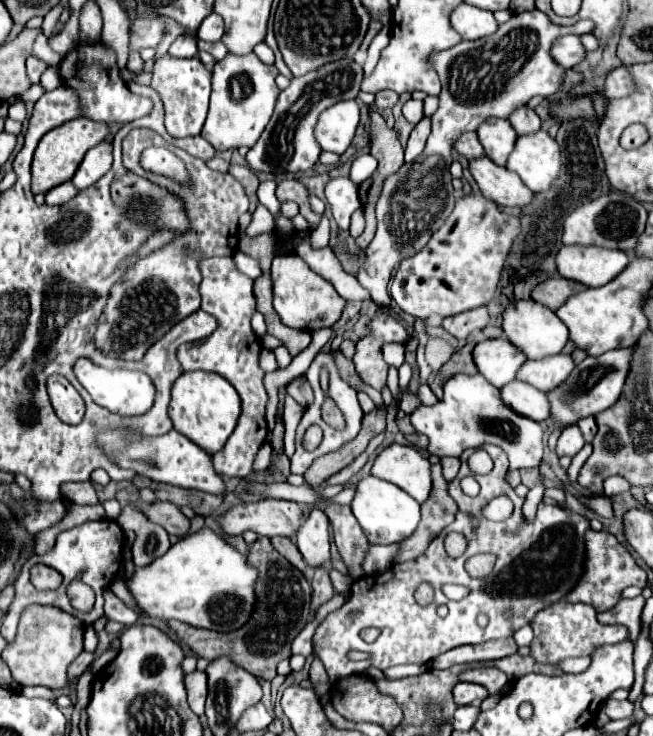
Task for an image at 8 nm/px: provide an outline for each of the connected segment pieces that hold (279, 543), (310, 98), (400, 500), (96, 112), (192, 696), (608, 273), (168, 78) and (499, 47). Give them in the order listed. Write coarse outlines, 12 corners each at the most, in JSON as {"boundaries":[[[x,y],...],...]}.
{"boundaries":[[[272,537],[272,545],[306,577],[312,569],[288,537]],[[340,59],[280,93],[250,168],[293,173],[320,155],[318,115],[360,91],[362,67]],[[372,475],[350,507],[368,541],[410,537],[420,505]],[[76,45],[60,69],[86,117],[130,123],[150,101],[132,95],[106,45]],[[204,671],[186,673],[186,691],[192,711],[204,717],[208,695]],[[562,245],[558,273],[586,287],[610,283],[630,259],[596,245]],[[162,55],[158,91],[172,137],[200,135],[210,71],[198,57]],[[514,13],[430,57],[442,83],[416,161],[384,179],[356,273],[378,307],[454,209],[454,139],[552,97],[554,25]]]}

